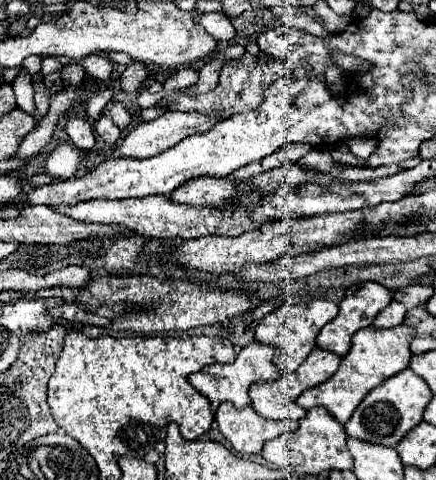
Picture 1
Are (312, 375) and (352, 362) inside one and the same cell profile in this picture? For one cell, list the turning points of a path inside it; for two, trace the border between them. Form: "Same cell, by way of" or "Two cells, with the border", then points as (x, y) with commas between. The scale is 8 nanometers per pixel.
Two cells, with the border (308, 410), (303, 409), (297, 403), (297, 399), (307, 389), (320, 385), (327, 381), (327, 379), (330, 379), (337, 372), (342, 358)

